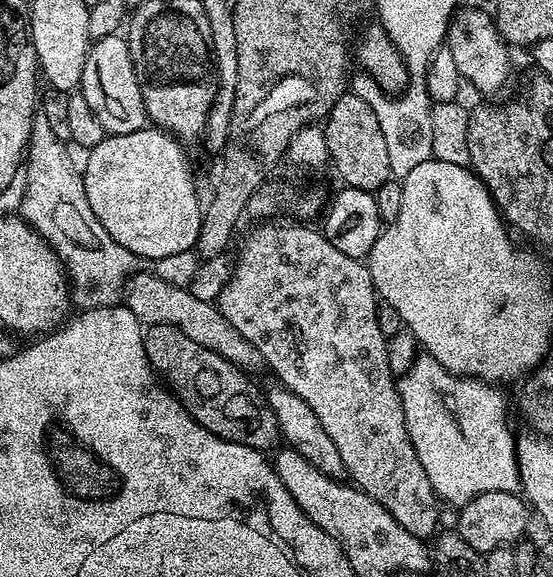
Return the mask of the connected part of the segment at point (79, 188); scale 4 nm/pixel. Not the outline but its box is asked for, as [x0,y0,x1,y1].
[18,112,140,310]

